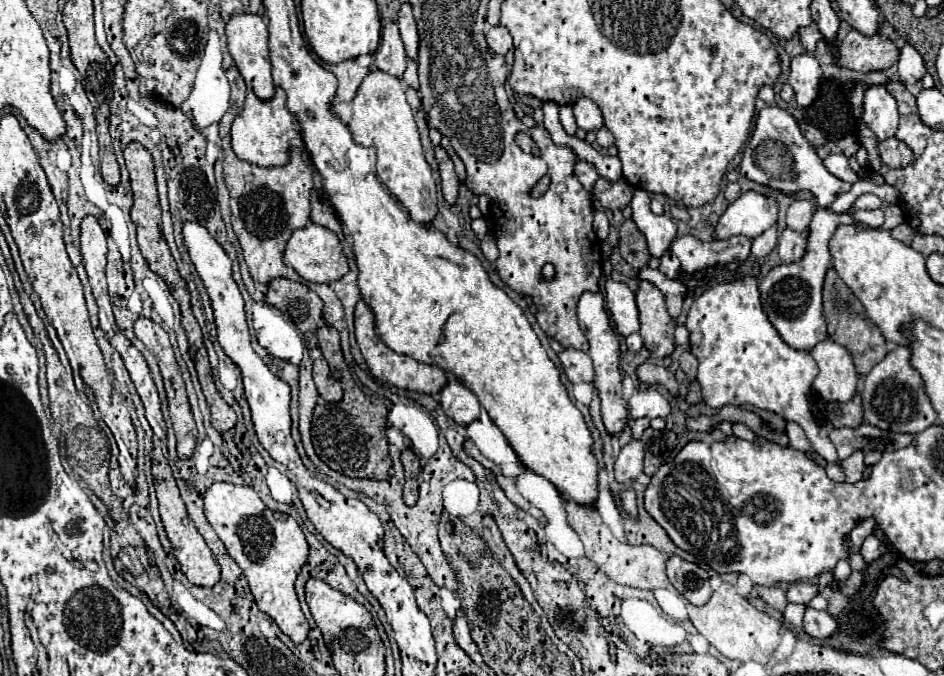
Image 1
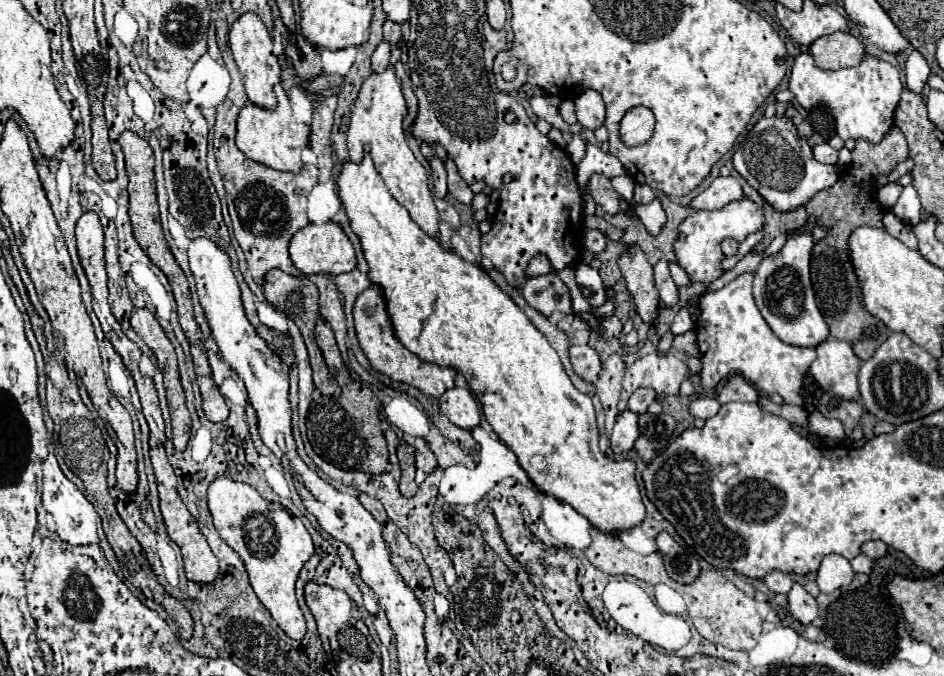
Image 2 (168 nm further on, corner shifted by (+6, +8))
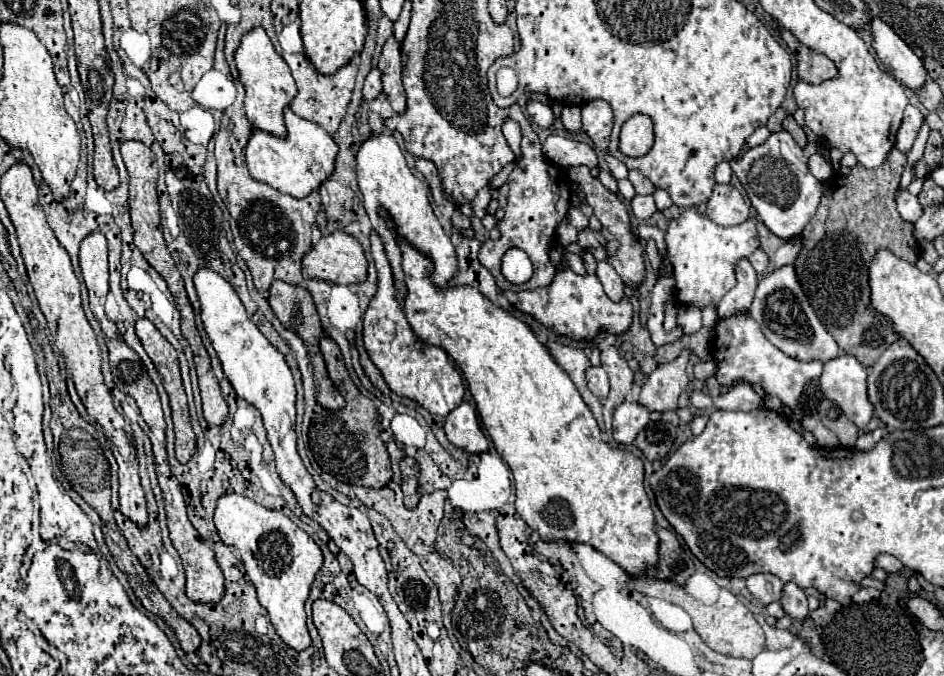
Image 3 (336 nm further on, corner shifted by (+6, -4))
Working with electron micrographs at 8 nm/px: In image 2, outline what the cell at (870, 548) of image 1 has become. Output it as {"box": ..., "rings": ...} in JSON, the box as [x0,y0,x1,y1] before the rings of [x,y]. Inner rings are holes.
{"box":[862,540,888,560],"rings":[[[872,540],[872,542],[866,542],[866,544],[862,546],[862,552],[864,552],[866,556],[870,556],[872,560],[878,560],[878,558],[886,556],[888,546],[886,546],[884,542],[880,542],[880,540]]]}

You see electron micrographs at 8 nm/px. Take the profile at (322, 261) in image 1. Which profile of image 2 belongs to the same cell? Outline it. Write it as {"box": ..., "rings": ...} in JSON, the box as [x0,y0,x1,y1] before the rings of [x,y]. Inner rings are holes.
{"box":[290,222,356,274],"rings":[[[328,222],[328,224],[308,224],[302,230],[298,230],[292,236],[290,242],[290,258],[294,262],[294,266],[304,272],[304,274],[344,274],[344,272],[352,272],[356,268],[356,252],[352,242],[348,240],[348,236],[344,234],[340,224]]]}

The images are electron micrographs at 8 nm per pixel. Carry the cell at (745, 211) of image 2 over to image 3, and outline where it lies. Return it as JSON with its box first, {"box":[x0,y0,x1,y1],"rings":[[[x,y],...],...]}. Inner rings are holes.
{"box":[666,208,760,308],"rings":[[[688,208],[676,220],[670,222],[670,226],[666,230],[666,246],[668,246],[668,258],[670,258],[672,268],[674,268],[676,300],[680,304],[694,304],[698,308],[704,308],[710,304],[718,304],[720,298],[736,284],[734,264],[740,258],[748,258],[760,246],[760,240],[758,240],[756,224],[752,220],[746,220],[738,226],[718,226],[710,218],[698,214],[694,208]]]}

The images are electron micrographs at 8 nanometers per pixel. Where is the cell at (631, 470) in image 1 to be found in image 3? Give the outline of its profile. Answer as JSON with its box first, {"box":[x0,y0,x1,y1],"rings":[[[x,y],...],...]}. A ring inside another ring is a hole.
{"box":[612,402,648,444],"rings":[[[624,402],[616,408],[614,412],[614,422],[612,422],[612,430],[614,430],[614,440],[618,444],[632,444],[636,434],[648,424],[648,410],[636,402]]]}

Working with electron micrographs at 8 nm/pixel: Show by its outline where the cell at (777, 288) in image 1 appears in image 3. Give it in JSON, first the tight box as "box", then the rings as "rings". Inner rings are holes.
{"box":[748,266,838,362],"rings":[[[782,266],[782,268],[772,270],[770,274],[762,276],[748,314],[758,322],[764,336],[776,348],[780,348],[784,354],[788,354],[796,360],[826,362],[826,360],[832,360],[838,356],[838,344],[826,332],[824,324],[818,320],[816,312],[812,310],[810,302],[806,300],[806,294],[802,292],[802,286],[798,284],[794,266]]]}

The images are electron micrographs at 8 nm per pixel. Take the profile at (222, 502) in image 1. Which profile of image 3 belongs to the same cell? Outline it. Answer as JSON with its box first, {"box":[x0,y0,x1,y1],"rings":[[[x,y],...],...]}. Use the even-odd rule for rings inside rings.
{"box":[214,494,324,652],"rings":[[[224,494],[216,502],[214,524],[220,540],[240,552],[246,574],[258,592],[258,602],[266,608],[276,634],[298,652],[308,648],[310,634],[306,630],[304,602],[324,562],[318,544],[286,514],[268,510],[240,494]]]}

